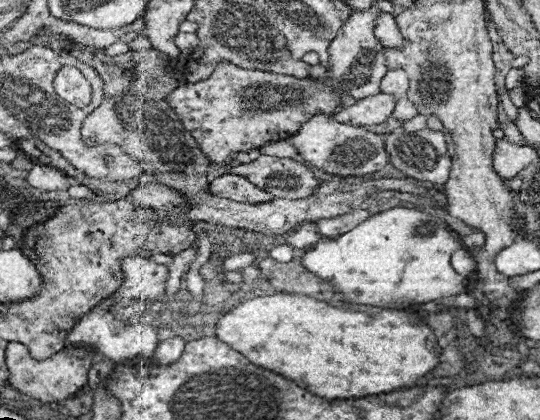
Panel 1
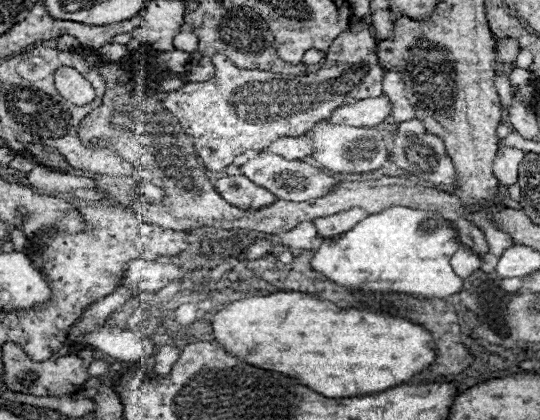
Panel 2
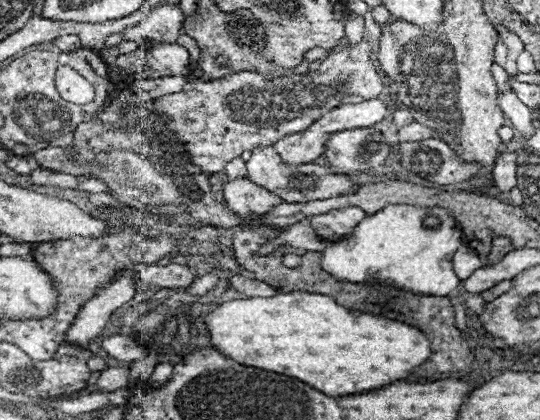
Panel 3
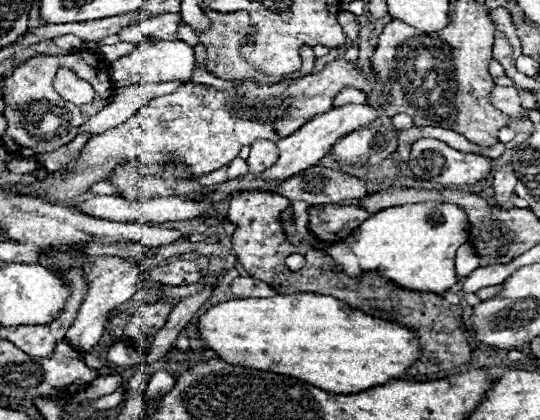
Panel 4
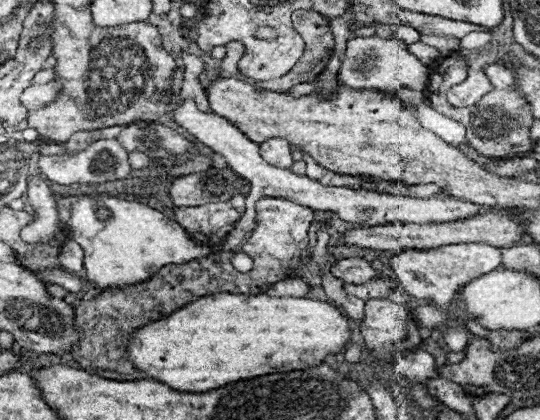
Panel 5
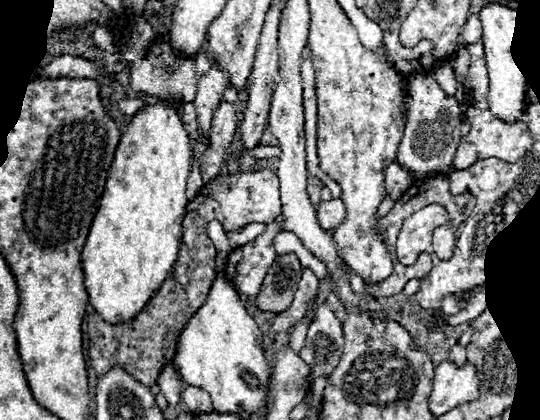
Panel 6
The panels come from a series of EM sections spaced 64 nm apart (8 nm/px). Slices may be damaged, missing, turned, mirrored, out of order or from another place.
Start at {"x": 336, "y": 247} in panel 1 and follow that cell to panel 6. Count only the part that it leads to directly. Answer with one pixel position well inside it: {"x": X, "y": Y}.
{"x": 219, "y": 350}

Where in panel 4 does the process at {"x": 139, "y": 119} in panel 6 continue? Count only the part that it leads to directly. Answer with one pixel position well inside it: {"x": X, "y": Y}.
{"x": 317, "y": 338}

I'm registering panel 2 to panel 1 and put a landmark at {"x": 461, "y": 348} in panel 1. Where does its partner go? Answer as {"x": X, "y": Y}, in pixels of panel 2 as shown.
{"x": 461, "y": 348}

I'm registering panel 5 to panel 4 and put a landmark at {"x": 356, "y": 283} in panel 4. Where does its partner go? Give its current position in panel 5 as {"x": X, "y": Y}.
{"x": 183, "y": 283}

